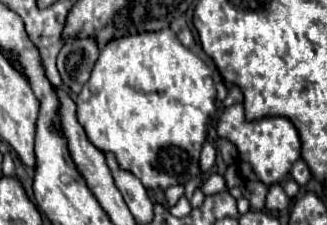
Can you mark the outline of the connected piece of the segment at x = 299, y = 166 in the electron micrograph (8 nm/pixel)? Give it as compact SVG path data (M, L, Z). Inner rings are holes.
M299 159L291 169L291 179L295 179L299 185L305 185L309 181L309 177L311 177L311 173L309 173L307 163L303 159Z

